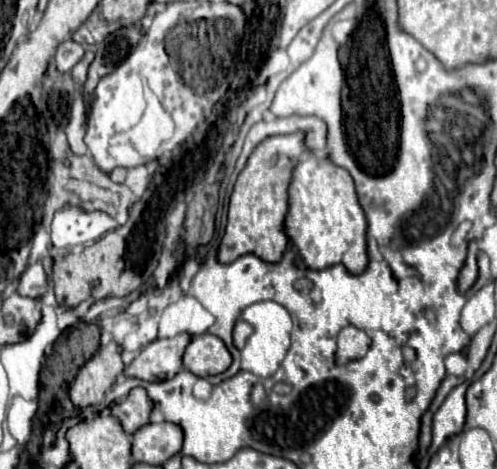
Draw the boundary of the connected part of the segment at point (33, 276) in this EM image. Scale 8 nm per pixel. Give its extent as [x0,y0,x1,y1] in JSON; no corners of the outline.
[19,264,49,298]

